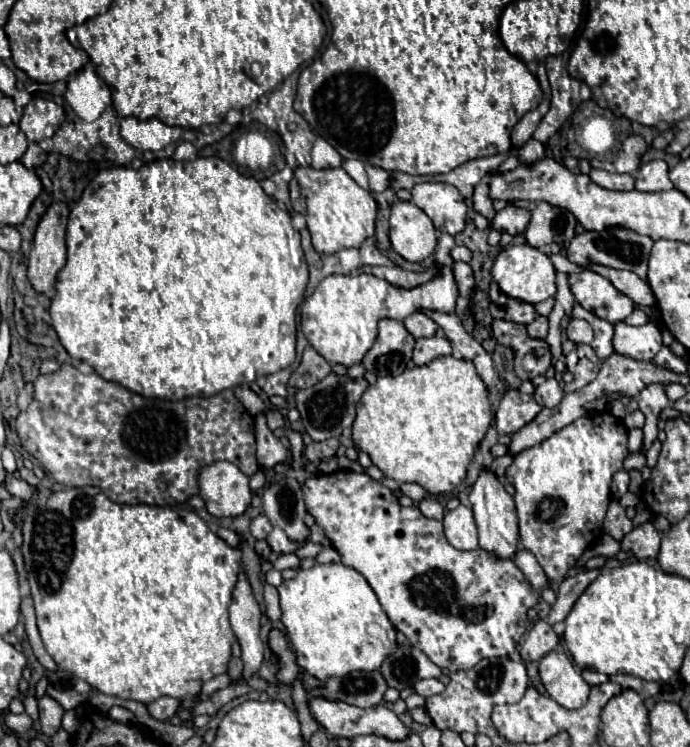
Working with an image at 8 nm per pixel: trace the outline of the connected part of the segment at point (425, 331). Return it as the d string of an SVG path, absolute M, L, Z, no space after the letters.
M413 312L413 314L409 314L405 320L403 320L403 324L405 324L405 328L413 334L413 338L427 338L427 336L435 336L435 332L437 332L437 324L429 318L429 316L425 316L423 312Z

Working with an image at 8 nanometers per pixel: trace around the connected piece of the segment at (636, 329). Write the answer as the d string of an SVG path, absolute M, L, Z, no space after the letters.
M625 322L615 324L613 348L621 356L629 356L633 360L653 360L661 348L661 332L655 324L645 326L629 326Z

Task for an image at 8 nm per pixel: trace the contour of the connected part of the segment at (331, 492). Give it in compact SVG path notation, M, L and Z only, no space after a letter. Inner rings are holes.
M337 470L329 476L315 474L303 484L303 498L307 512L341 554L341 562L365 576L391 624L401 630L415 648L423 650L433 664L449 672L469 670L483 658L507 656L515 650L527 630L527 610L535 608L539 594L513 560L499 560L483 548L469 552L455 550L447 542L439 520L425 518L415 506L403 508L389 488L367 474L351 470Z

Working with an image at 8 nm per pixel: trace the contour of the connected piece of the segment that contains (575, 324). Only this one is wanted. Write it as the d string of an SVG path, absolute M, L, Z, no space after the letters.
M571 320L567 326L567 338L577 342L577 344L589 344L593 338L593 330L589 326L589 322L585 320Z

